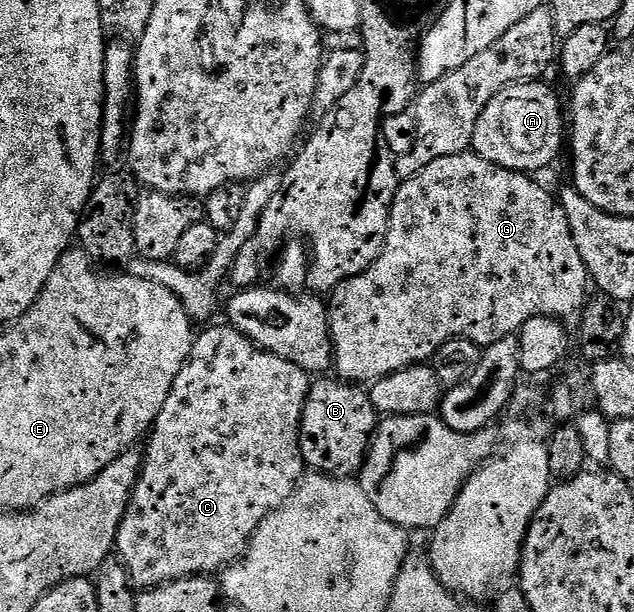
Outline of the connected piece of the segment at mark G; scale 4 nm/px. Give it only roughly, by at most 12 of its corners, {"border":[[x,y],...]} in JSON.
{"border":[[473,151],[400,182],[329,295],[333,371],[578,316],[554,194]]}

